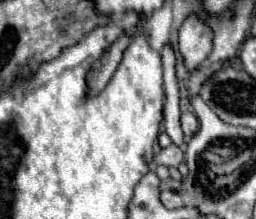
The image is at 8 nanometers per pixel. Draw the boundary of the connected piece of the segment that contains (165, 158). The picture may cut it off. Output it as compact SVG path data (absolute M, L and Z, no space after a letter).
M170 145L170 147L166 147L166 149L160 149L160 151L154 155L154 159L152 159L152 163L150 163L150 169L154 171L158 165L178 167L182 161L184 161L182 149L176 147L176 145Z

